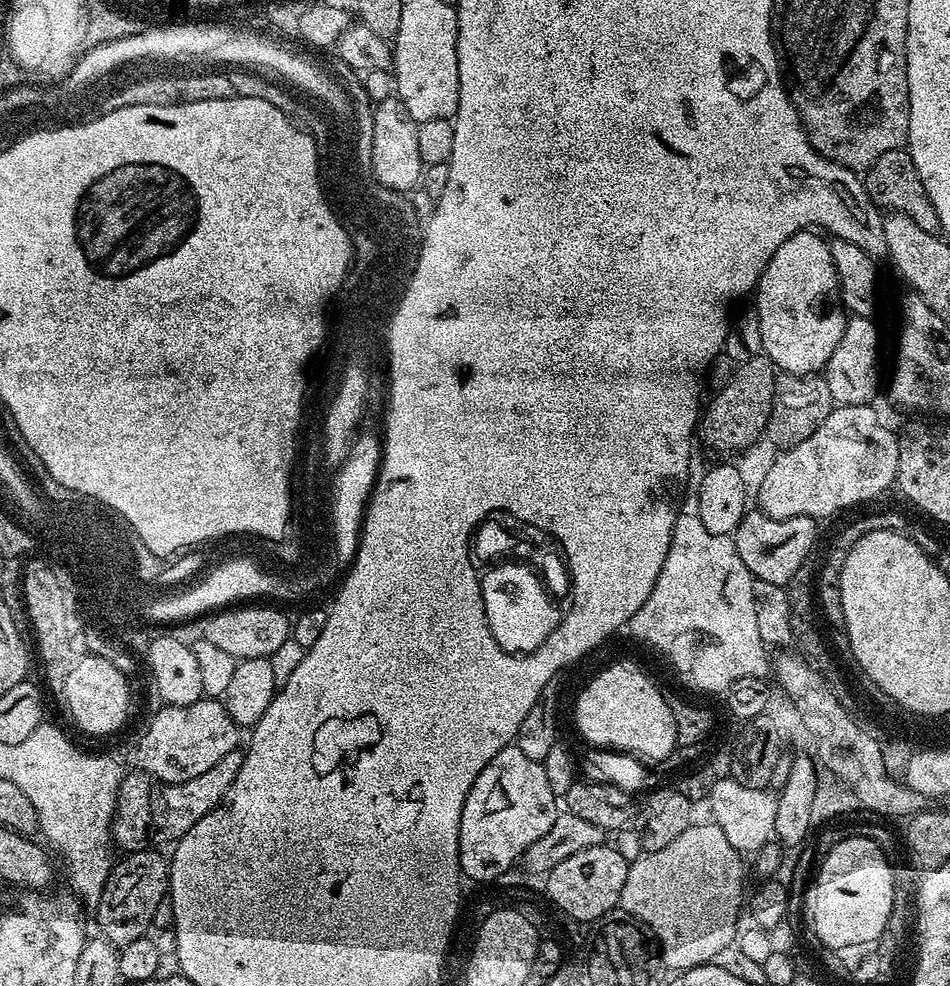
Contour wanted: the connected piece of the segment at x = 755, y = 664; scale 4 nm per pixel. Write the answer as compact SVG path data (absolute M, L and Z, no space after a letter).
M695 514L677 515L670 550L658 582L650 598L632 615L631 628L638 639L653 644L665 661L675 661L681 670L679 679L700 692L724 694L738 679L765 678L770 672L770 648L762 634L758 634L756 580L739 557L733 537L710 534Z

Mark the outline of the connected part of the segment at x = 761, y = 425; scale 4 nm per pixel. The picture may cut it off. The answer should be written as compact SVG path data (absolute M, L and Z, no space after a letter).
M757 354L755 356L749 356L747 359L745 359L743 362L737 363L735 365L736 373L733 374L732 377L729 378L728 381L725 382L724 385L720 388L720 393L717 394L716 397L713 398L712 401L707 401L706 407L703 409L702 415L698 421L698 436L700 439L700 436L702 439L704 439L704 444L708 448L713 448L716 452L740 452L743 450L743 448L748 448L751 446L752 443L755 442L756 439L761 439L762 433L765 431L765 428L767 426L767 418L770 414L771 410L771 400L772 395L774 394L774 388L775 388L775 380L778 375L777 369L774 367L771 360L768 359L767 356L763 354Z

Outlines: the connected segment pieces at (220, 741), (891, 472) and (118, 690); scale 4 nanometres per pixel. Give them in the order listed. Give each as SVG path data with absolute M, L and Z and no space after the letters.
M202 698L190 706L160 706L153 714L144 737L137 742L136 749L132 752L132 760L136 763L133 765L139 771L158 778L163 784L190 782L190 778L198 778L198 774L206 774L212 766L218 766L218 762L226 758L226 754L237 751L241 747L240 732L241 725L236 724L234 718L230 718L228 708L220 698Z
M841 404L833 407L825 421L810 438L793 448L781 451L778 458L769 466L754 492L759 511L774 519L790 519L795 516L832 516L843 508L852 508L863 500L880 496L888 487L897 483L898 450L900 442L895 431L891 432L880 421L872 404Z
M86 654L70 670L66 678L62 700L72 715L72 720L88 736L108 736L116 732L128 720L128 707L132 704L132 692L124 672L112 660L104 656Z

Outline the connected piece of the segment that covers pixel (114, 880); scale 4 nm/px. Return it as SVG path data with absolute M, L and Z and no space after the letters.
M141 850L139 852L127 853L120 865L113 867L108 873L108 880L104 883L104 892L100 896L100 905L94 910L94 916L100 923L99 931L105 940L111 944L123 946L134 942L134 938L145 935L149 931L148 927L152 924L152 919L156 916L156 911L160 908L160 903L165 903L169 895L168 873L170 871L170 860L167 855L164 856L160 850Z

